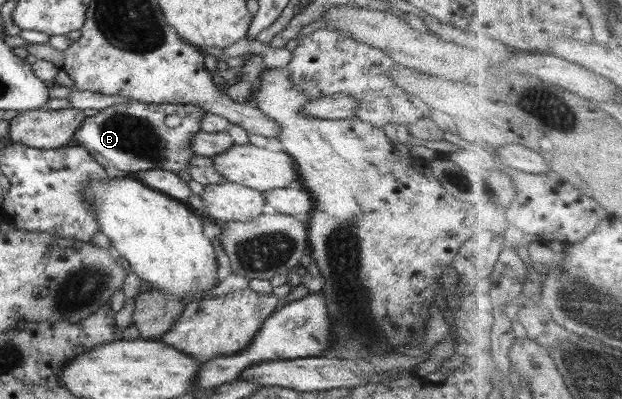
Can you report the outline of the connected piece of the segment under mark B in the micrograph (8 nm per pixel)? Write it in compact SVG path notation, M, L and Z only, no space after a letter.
M131 100L86 117L74 138L105 170L130 174L160 169L182 176L196 155L192 136L200 131L206 113L196 104L147 104Z

